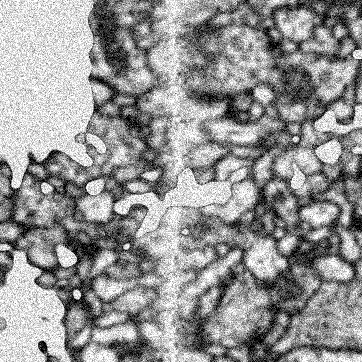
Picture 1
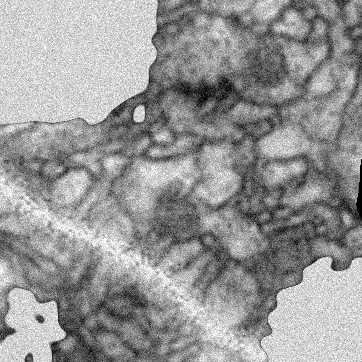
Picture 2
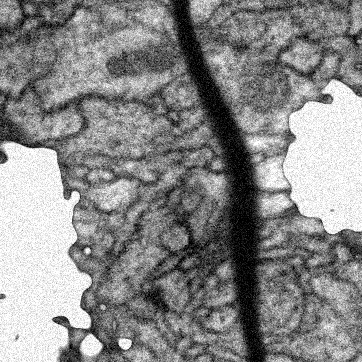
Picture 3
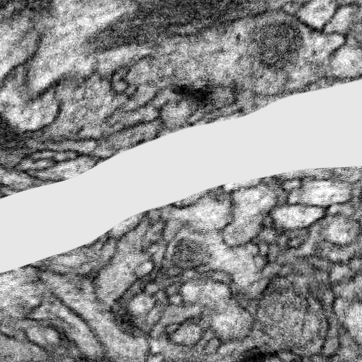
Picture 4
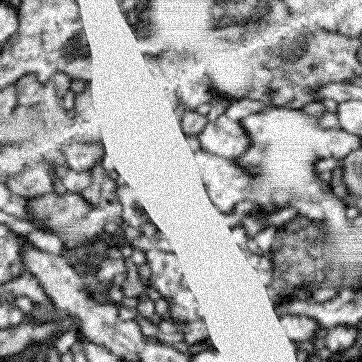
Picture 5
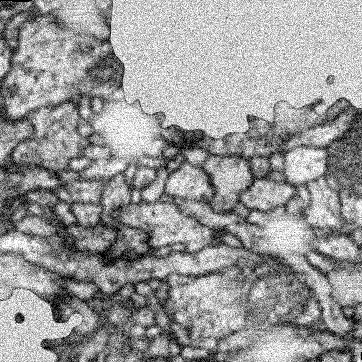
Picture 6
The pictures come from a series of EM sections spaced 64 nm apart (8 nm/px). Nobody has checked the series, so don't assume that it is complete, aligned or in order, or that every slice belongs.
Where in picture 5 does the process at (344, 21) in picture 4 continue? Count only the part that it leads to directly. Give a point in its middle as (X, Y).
(361, 17)

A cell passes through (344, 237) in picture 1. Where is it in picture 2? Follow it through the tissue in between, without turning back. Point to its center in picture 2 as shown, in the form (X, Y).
(329, 215)

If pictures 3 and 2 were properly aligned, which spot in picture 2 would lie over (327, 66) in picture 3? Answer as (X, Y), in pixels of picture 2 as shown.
(319, 33)

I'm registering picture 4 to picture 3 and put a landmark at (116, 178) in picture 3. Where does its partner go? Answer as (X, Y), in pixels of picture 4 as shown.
(80, 156)

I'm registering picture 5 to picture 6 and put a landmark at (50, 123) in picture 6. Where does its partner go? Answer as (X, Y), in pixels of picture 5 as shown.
(38, 90)

